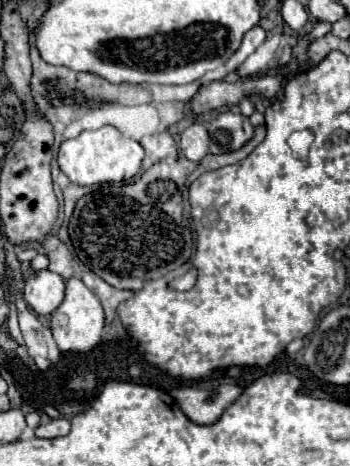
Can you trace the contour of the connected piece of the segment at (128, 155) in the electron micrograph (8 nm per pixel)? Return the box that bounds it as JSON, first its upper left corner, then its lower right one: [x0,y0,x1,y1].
[59,126,153,186]

